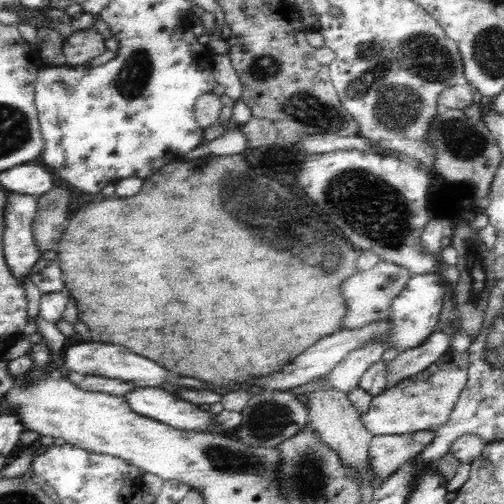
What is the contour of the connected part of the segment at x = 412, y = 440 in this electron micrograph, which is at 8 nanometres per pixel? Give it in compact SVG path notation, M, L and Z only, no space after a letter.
M435 431L373 436L368 446L368 470L372 483L384 482L402 465L419 455L432 442Z

